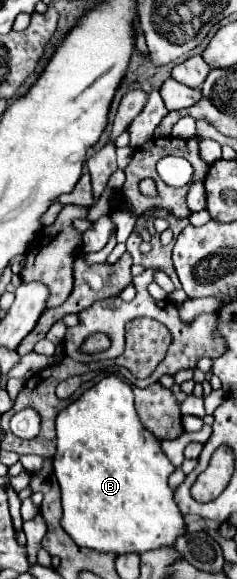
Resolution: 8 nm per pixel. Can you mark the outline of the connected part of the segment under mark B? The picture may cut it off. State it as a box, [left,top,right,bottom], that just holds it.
[53,376,185,554]

